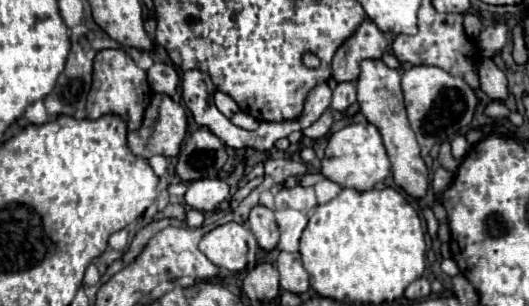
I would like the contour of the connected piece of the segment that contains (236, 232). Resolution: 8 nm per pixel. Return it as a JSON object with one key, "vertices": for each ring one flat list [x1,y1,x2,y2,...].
{"vertices":[[229,222,212,229,200,241,200,251,216,265,230,271,250,271,257,265,259,249,248,223]]}

